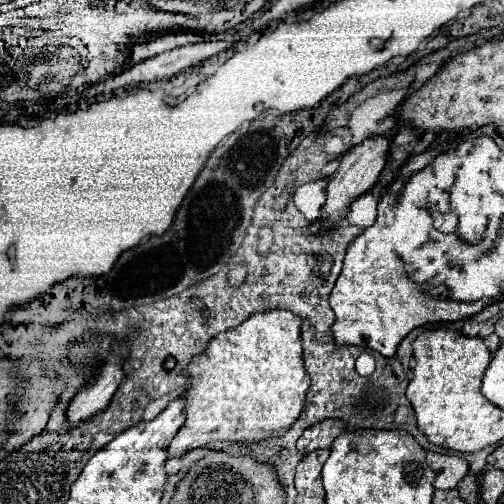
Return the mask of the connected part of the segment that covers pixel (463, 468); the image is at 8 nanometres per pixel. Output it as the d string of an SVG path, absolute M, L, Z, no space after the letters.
M426 452L426 462L436 472L436 490L452 490L468 474L468 462L454 454Z

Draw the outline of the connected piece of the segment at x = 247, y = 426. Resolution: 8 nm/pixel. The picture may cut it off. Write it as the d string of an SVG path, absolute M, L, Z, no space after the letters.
M268 310L262 314L250 316L238 328L226 330L210 340L204 354L196 356L192 364L186 368L190 374L190 386L184 394L186 400L186 422L172 440L168 448L168 456L184 456L188 450L212 446L218 440L228 442L264 442L272 436L282 436L292 424L300 418L304 410L306 392L310 388L310 378L304 368L302 358L302 338L300 338L302 318L294 316L286 310Z

